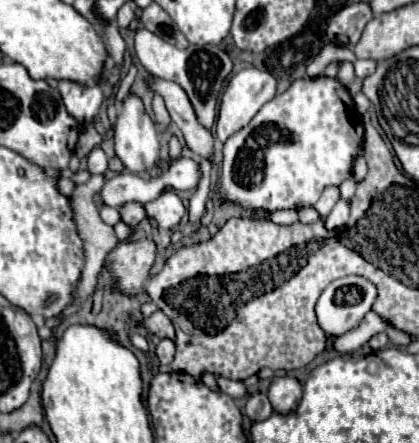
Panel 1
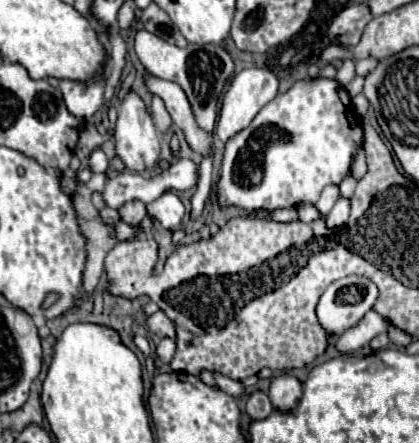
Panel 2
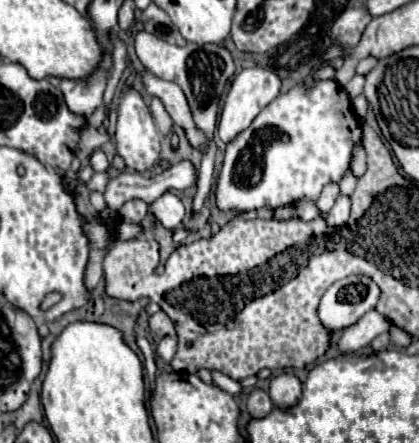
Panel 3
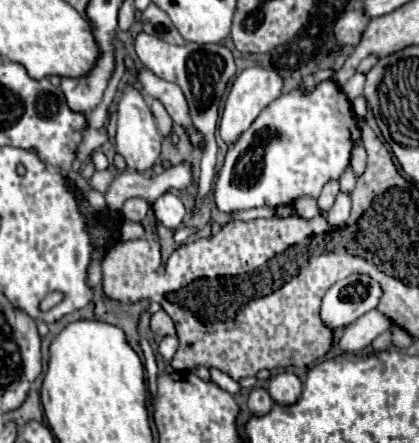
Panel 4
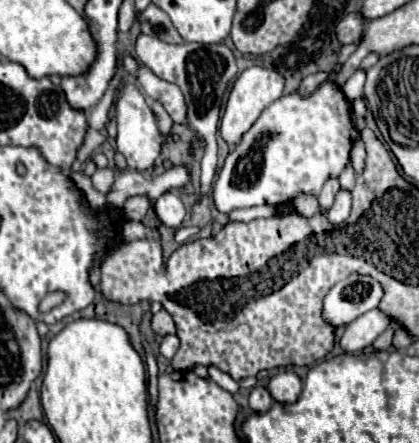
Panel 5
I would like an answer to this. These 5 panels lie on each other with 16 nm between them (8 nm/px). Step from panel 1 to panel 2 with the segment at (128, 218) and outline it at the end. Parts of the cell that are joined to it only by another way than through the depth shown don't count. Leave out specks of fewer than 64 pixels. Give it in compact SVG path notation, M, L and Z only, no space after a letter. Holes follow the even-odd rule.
M134 200L134 202L126 202L122 208L120 208L120 218L128 224L140 224L142 218L146 216L144 212L144 204L140 200Z

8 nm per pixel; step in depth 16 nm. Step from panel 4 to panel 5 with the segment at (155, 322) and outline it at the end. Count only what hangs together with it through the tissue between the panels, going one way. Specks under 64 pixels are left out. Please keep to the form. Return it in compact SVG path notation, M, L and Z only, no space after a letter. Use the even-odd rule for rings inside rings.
M166 310L156 312L156 314L154 314L154 318L152 318L152 330L154 330L158 336L176 334L176 326L174 326L172 316L170 316Z

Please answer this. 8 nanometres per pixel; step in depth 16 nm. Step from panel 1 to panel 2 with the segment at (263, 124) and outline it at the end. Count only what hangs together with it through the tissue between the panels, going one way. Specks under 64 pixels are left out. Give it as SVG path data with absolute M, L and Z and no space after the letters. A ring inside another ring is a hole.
M314 80L296 82L288 92L278 94L268 102L252 120L248 128L238 132L232 140L226 142L222 172L216 186L216 196L220 208L292 208L298 202L316 202L320 192L328 184L340 184L348 174L354 150L362 144L362 126L352 106L348 92L336 80Z

